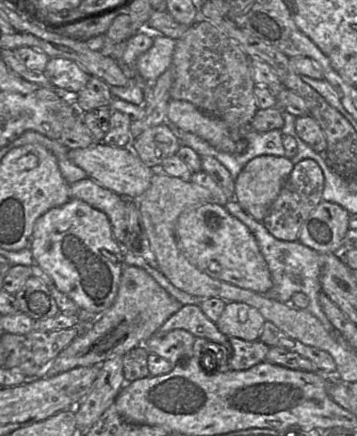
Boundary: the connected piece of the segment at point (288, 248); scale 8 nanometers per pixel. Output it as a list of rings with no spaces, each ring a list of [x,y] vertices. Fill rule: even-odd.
[[[235,199],[228,200],[224,208],[249,228],[267,262],[273,286],[263,295],[281,303],[291,304],[291,297],[297,292],[302,292],[308,296],[310,301],[308,311],[316,316],[328,330],[334,330],[319,303],[319,295],[322,292],[320,283],[322,254],[303,245],[300,241],[289,242],[275,238],[262,222],[255,220],[245,212]]]

